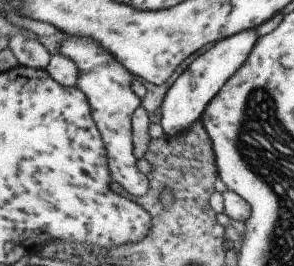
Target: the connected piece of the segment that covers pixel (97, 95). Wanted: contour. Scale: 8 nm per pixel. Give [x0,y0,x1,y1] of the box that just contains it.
[59,36,150,196]

